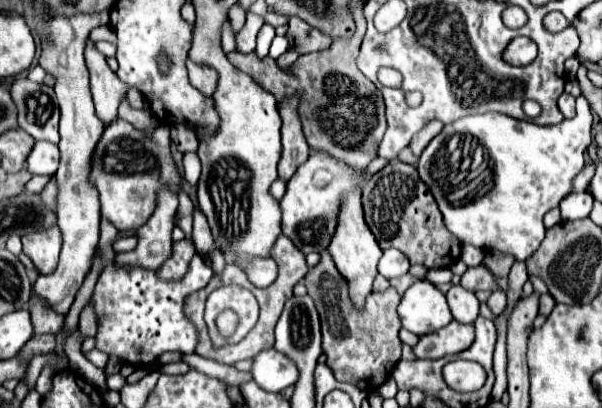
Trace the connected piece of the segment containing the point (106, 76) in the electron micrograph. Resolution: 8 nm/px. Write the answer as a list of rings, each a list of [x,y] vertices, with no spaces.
[[[87,41],[85,59],[91,71],[91,93],[93,93],[95,109],[99,119],[107,125],[113,119],[117,119],[119,101],[127,95],[131,87],[127,83],[119,83],[117,73],[109,69],[105,57],[99,57],[99,51],[95,49],[93,41]]]

